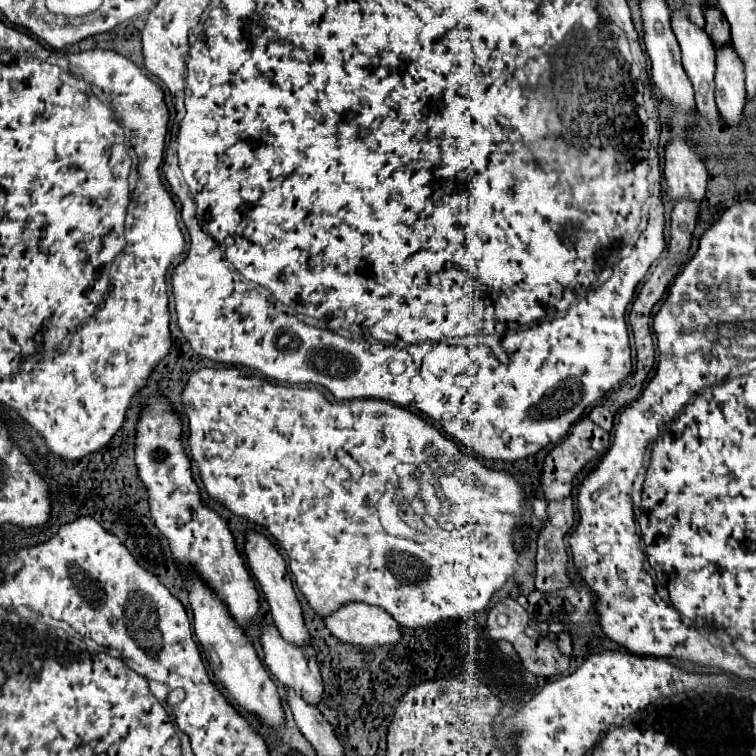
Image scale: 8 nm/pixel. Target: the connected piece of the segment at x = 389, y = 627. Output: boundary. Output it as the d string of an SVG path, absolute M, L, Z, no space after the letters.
M346 604L324 622L332 636L336 636L340 642L362 650L400 642L400 626L396 620L392 620L384 608L370 604Z

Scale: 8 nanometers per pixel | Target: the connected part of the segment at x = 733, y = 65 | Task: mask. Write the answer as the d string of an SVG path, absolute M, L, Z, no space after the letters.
M718 48L716 54L716 106L728 126L738 126L746 104L744 70L732 48Z

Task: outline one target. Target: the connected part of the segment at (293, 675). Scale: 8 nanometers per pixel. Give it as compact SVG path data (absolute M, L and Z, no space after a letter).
M274 626L262 628L260 642L262 642L262 648L264 648L264 664L268 666L272 676L276 676L278 682L282 682L288 690L298 694L308 704L318 706L322 702L322 696L324 696L324 684L322 684L320 668L316 664L314 648L296 648L296 646L288 644Z

